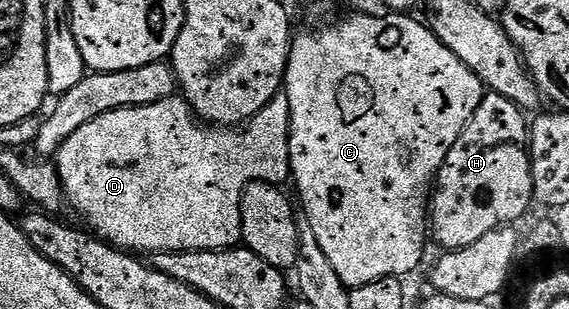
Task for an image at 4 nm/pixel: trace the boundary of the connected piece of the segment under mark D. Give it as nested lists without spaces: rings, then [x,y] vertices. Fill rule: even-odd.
[[[283,90],[244,126],[206,126],[193,115],[189,103],[174,94],[147,106],[108,112],[87,122],[87,126],[79,126],[63,142],[55,163],[68,207],[73,207],[105,243],[137,254],[214,252],[242,243],[241,199],[247,185],[257,180],[278,186],[290,183],[290,126],[291,102],[287,102]]]

